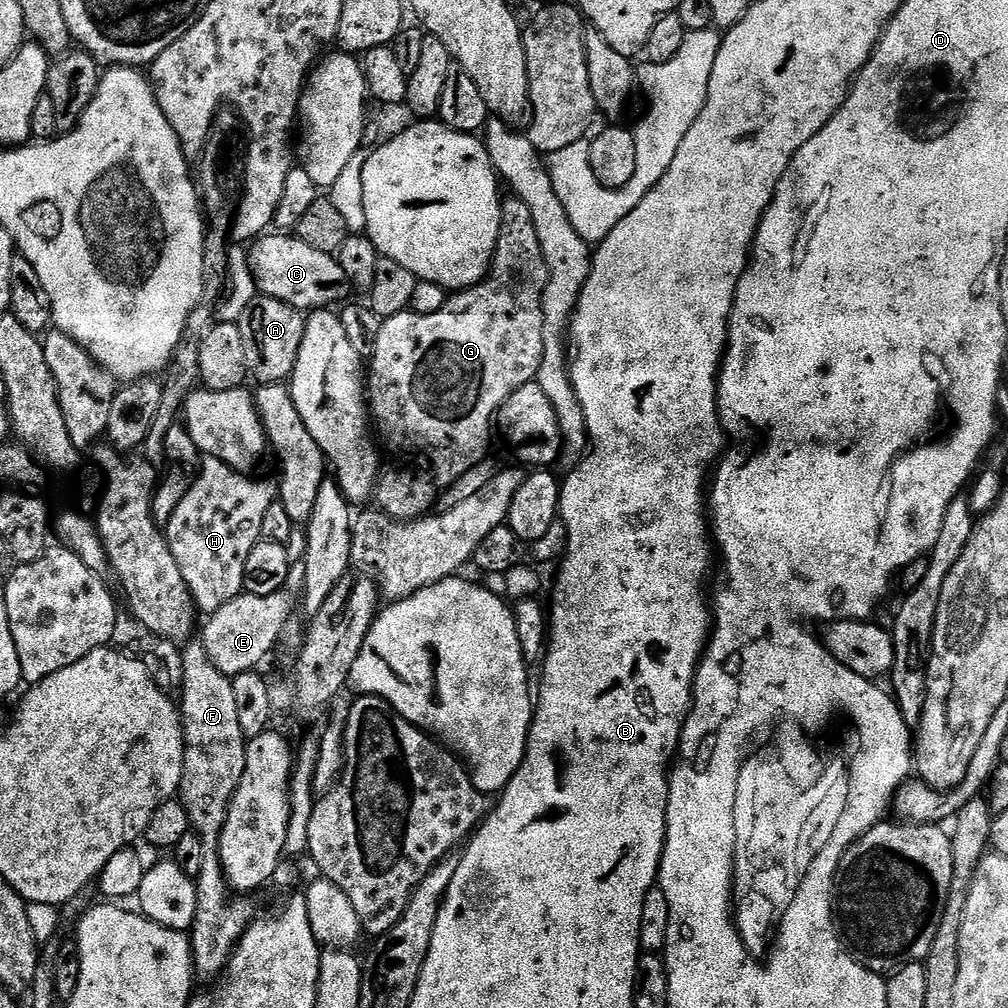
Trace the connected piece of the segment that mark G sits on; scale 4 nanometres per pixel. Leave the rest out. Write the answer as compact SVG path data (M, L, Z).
M512 194L509 195L509 200L507 197L503 201L502 223L500 237L496 243L496 255L492 258L492 266L488 270L488 275L480 283L472 288L466 288L449 295L445 304L436 313L420 314L409 310L402 314L389 316L381 323L376 341L373 342L373 352L366 364L366 399L371 419L374 421L375 431L376 428L380 431L381 437L379 436L379 439L381 441L384 439L392 447L393 454L404 463L404 468L408 471L385 471L381 475L374 493L374 500L375 503L380 503L378 508L383 515L397 522L413 522L428 516L435 509L432 507L436 503L438 505L441 503L444 493L451 488L452 484L458 482L458 478L462 478L462 474L466 474L489 455L488 439L494 436L496 413L500 411L506 398L510 398L510 394L514 394L514 390L533 383L539 377L544 357L544 295L547 285L548 267L544 251L538 240L538 230L532 221L530 206L526 206L526 202L522 202L519 197Z

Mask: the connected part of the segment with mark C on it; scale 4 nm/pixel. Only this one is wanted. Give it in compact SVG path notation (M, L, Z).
M266 234L251 247L248 256L259 295L278 298L301 310L328 310L339 300L348 300L350 285L339 259L308 246L295 235Z

